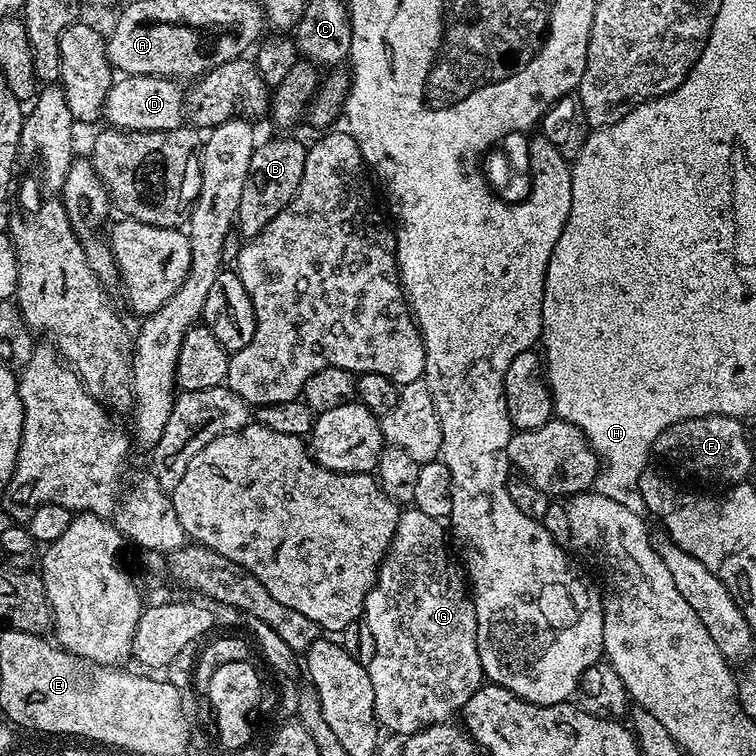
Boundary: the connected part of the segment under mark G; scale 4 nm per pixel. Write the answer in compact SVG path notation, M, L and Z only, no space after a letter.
M408 506L401 511L398 518L398 526L394 530L394 538L388 547L388 553L380 561L380 567L376 573L376 584L368 592L364 603L362 619L370 626L374 633L374 658L366 665L370 674L370 682L374 686L374 714L376 722L381 729L397 732L400 738L410 736L413 732L428 728L432 724L443 724L451 721L452 716L459 713L470 702L470 694L479 690L480 685L485 683L486 677L482 670L482 658L478 658L478 618L476 607L472 601L470 585L466 579L466 573L458 563L457 557L448 553L450 548L450 536L445 525L441 521L430 518L430 514L422 514L415 506Z

